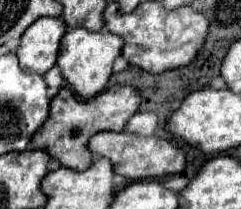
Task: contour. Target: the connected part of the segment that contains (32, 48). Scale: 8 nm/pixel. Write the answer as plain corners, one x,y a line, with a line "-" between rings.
39,18
21,36
17,48
19,66
25,72
45,74
57,64
61,38
67,32
67,24
61,18

